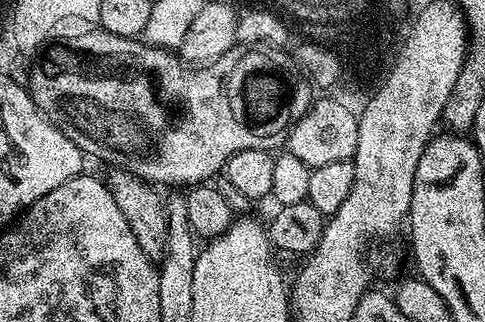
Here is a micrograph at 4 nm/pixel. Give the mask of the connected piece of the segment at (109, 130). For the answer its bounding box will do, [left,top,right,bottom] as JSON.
[26,30,314,186]

